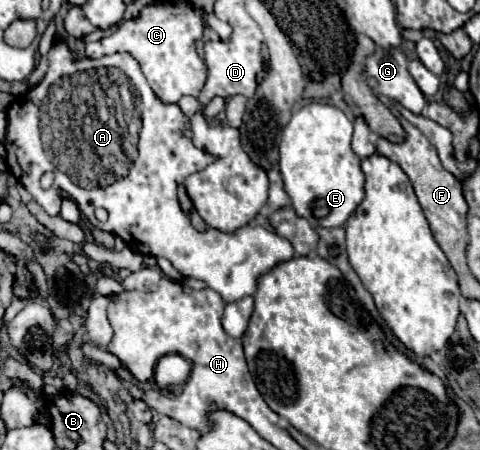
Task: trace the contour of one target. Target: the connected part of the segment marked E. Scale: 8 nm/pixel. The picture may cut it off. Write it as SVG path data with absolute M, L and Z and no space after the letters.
M318 102L306 104L298 112L294 112L292 120L286 124L282 132L278 166L282 172L284 188L292 200L292 208L298 212L298 216L306 218L312 228L344 226L364 198L364 174L360 170L360 158L352 152L350 144L352 144L352 122L348 120L348 116L340 108Z

